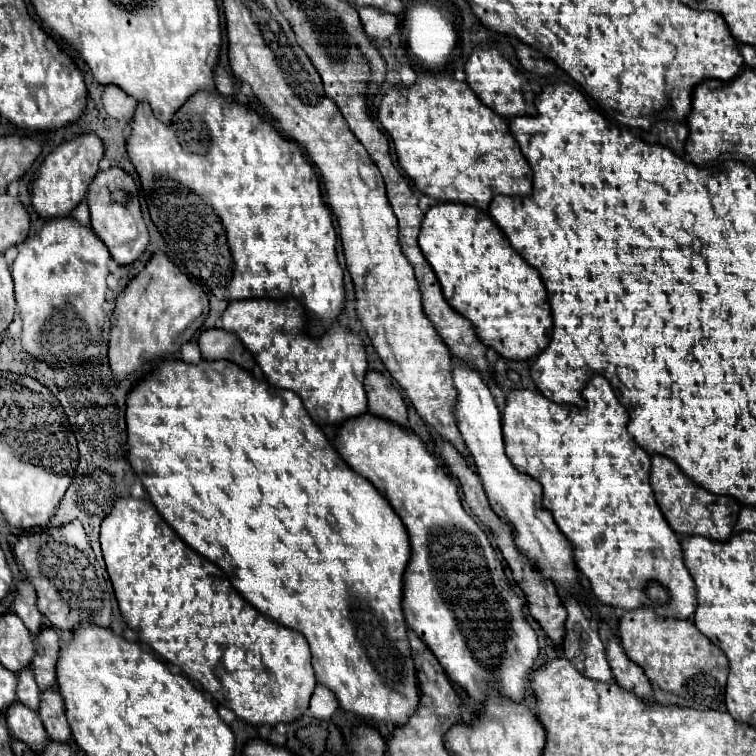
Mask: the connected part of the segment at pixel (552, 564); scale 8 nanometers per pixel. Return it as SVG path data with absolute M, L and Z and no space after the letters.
M452 358L452 382L456 388L456 404L454 404L456 424L470 450L470 456L474 458L474 466L484 484L490 506L504 522L514 526L518 548L526 552L526 556L534 560L536 568L556 584L558 594L576 594L578 590L574 586L578 582L578 572L572 560L572 546L558 530L552 514L544 510L542 486L536 484L538 480L520 472L506 456L500 428L500 410L488 390L488 384L484 382L482 374L476 368L468 366L458 358Z

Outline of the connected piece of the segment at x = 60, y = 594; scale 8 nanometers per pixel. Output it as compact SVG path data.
M70 522L64 528L46 528L18 538L10 536L10 546L20 566L20 572L30 580L38 594L38 610L48 618L54 628L74 632L78 622L94 622L102 628L110 628L110 582L106 572L98 566L98 560L88 544L86 532L80 522Z

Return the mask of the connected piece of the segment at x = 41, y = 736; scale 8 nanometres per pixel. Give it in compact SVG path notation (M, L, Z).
M14 702L6 710L6 722L8 722L10 734L22 740L24 744L28 744L36 754L42 754L42 750L50 742L40 716L34 710L26 708L22 702Z

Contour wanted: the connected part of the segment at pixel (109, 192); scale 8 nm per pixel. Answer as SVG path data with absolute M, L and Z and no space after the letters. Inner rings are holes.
M106 168L96 174L88 188L88 208L90 208L90 224L94 234L106 244L110 250L110 256L120 266L130 266L136 262L148 248L150 238L146 224L142 220L140 212L140 200L138 200L138 188L130 174L126 174L122 168Z

